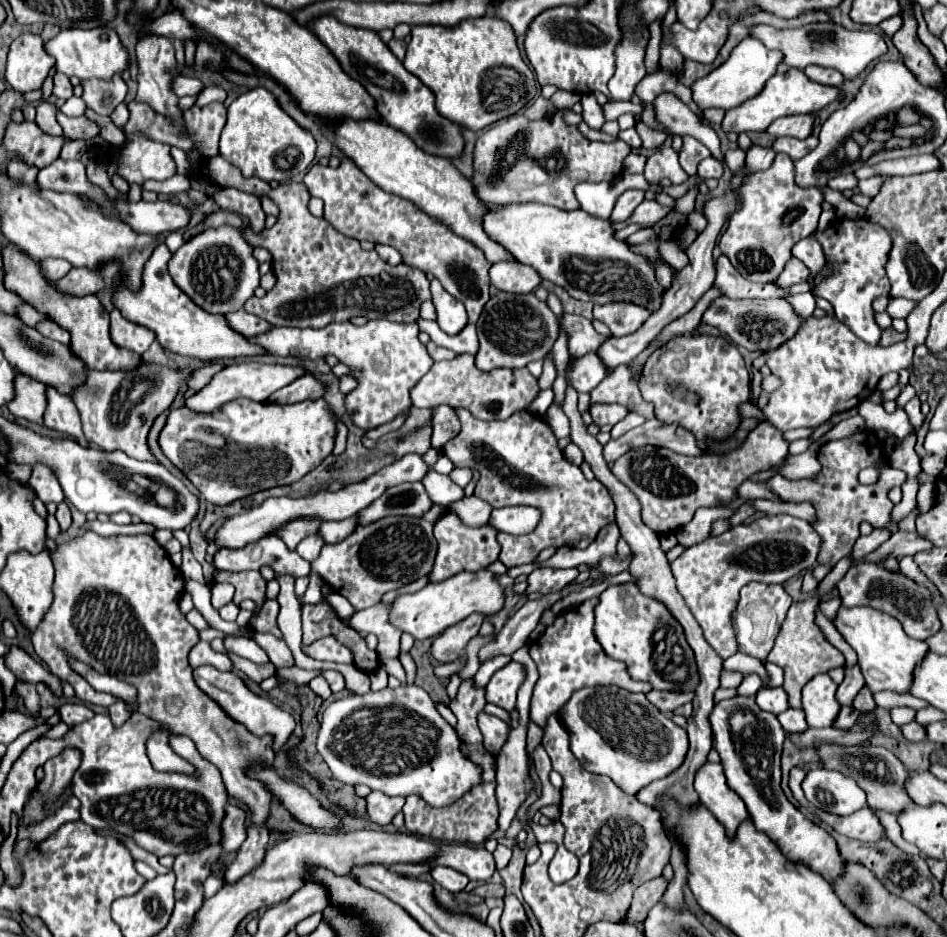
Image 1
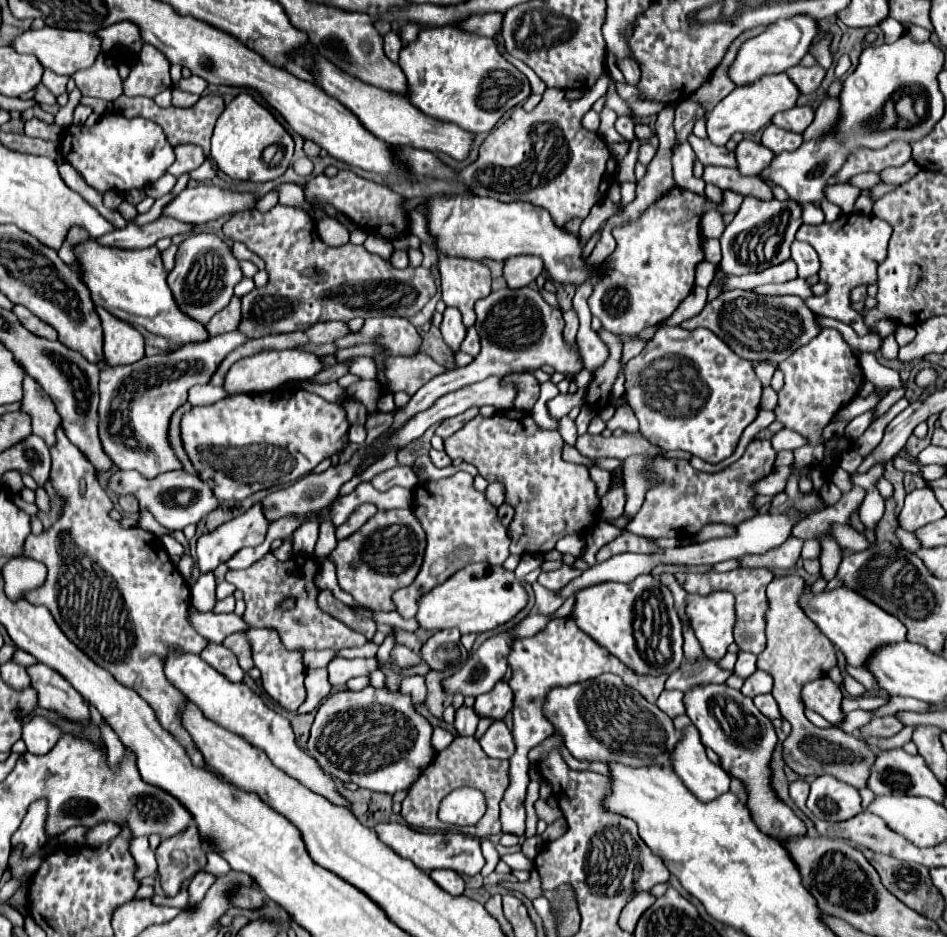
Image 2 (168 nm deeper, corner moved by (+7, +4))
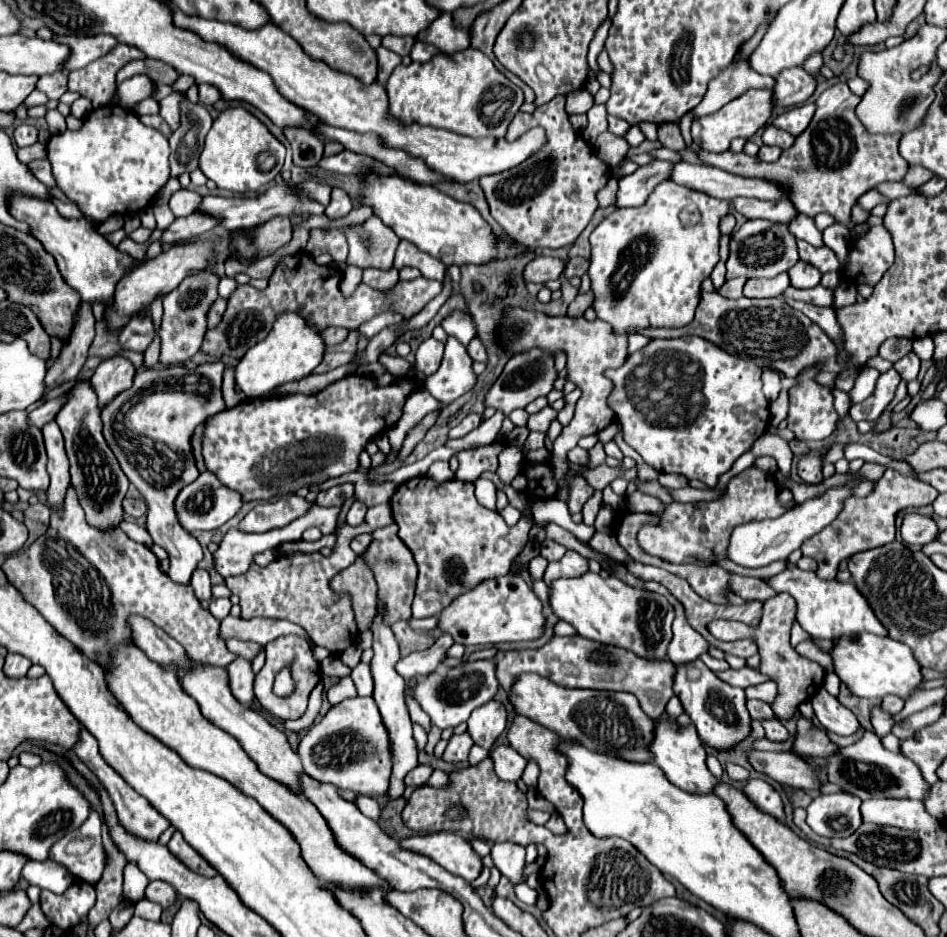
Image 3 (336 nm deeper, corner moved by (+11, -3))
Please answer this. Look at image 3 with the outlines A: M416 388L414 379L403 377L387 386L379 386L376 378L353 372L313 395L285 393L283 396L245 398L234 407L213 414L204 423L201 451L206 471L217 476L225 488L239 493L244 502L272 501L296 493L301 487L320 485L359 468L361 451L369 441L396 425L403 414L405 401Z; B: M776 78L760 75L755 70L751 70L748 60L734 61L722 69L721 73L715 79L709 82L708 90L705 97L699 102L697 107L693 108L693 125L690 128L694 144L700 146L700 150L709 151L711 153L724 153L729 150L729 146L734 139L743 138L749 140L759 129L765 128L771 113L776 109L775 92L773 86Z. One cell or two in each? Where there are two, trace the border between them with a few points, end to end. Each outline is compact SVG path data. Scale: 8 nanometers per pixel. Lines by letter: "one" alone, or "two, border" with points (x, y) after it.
A: one
B: two, border (772, 88), (749, 88), (715, 112), (695, 119)

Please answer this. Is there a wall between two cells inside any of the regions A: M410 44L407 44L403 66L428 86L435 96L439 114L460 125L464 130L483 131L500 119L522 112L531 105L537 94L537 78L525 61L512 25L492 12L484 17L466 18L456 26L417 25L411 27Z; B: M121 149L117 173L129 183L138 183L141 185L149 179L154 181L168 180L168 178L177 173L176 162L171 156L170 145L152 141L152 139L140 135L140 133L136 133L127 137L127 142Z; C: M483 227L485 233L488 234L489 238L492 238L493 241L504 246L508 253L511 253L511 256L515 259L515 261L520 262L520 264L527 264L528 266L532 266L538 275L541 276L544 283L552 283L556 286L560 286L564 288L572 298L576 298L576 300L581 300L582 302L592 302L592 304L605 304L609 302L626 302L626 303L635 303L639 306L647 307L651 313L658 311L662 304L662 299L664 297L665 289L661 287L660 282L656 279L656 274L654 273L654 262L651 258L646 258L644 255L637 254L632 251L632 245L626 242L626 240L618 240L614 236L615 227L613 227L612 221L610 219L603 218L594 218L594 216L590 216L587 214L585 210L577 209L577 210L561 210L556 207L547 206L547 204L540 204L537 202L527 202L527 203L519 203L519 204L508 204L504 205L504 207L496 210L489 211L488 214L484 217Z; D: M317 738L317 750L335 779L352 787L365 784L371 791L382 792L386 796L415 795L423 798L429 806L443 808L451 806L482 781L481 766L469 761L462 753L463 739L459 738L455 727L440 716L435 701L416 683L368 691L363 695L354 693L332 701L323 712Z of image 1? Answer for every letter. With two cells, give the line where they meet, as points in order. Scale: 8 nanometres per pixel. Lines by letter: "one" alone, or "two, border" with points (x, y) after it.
A: one
B: one
C: one
D: one

